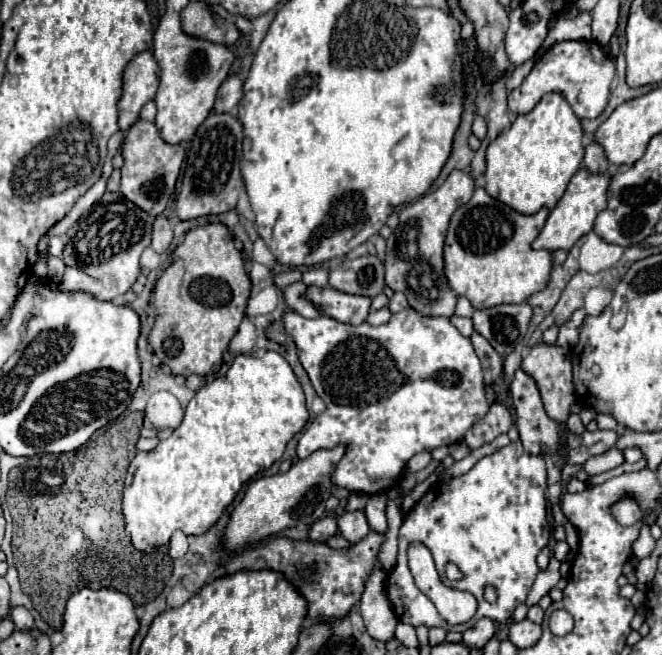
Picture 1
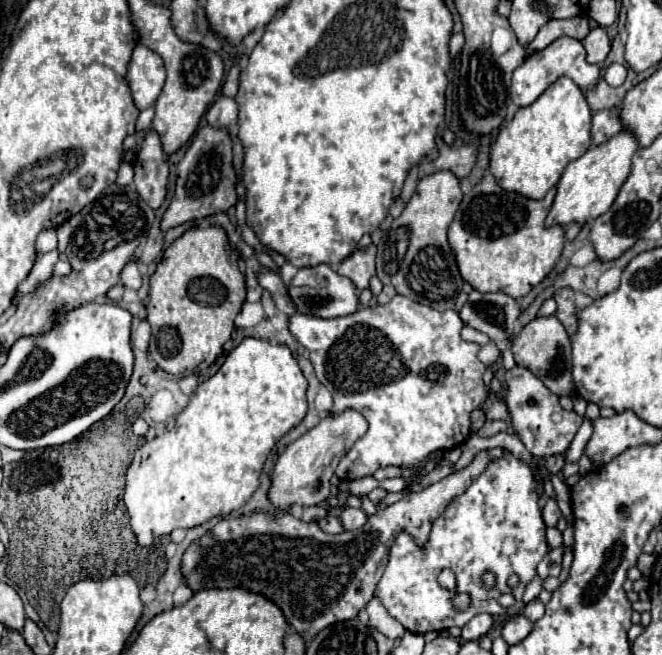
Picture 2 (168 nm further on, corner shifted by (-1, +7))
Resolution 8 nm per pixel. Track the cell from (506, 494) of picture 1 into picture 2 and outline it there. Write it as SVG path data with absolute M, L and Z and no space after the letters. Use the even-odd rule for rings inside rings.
M504 450L502 458L492 460L486 470L472 480L472 484L454 500L448 502L444 512L434 520L432 538L424 550L412 546L410 536L398 536L388 566L376 586L374 596L382 600L386 610L410 632L424 634L430 630L448 630L452 626L464 626L476 614L516 616L520 612L522 594L530 580L536 576L538 562L548 554L546 526L538 506L538 482L534 478L532 464L522 462L512 452ZM450 568L456 574L456 592L468 592L472 604L464 612L456 612L450 604L450 594L438 584L438 574ZM492 570L498 576L496 588L488 590L480 582L480 574ZM516 574L520 584L510 588L508 578ZM510 592L516 604L502 608L498 604L500 594Z

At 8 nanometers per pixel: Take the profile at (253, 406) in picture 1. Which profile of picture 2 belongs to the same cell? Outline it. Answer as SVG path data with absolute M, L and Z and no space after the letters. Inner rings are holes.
M244 338L228 354L222 368L196 388L174 428L162 436L162 442L154 438L136 450L126 472L124 504L138 544L150 546L158 536L176 528L196 528L214 516L238 510L258 488L258 476L272 446L306 416L306 388L308 382L284 344Z

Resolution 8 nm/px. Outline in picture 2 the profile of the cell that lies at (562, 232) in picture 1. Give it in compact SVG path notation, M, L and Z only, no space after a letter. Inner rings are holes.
M622 130L610 142L604 142L602 146L592 146L578 160L570 162L556 186L556 198L546 218L546 226L566 226L572 222L586 224L588 220L594 220L610 210L618 194L618 186L622 186L622 182L630 174L630 160L636 148L636 138L630 132Z

